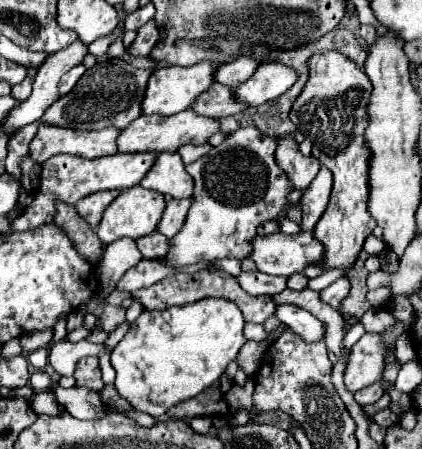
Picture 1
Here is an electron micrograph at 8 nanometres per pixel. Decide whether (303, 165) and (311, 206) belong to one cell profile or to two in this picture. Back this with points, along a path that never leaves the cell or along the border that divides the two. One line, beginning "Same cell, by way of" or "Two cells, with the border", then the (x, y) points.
Two cells, with the border (303, 191), (314, 181), (314, 178), (316, 178), (318, 172), (320, 171), (321, 165)

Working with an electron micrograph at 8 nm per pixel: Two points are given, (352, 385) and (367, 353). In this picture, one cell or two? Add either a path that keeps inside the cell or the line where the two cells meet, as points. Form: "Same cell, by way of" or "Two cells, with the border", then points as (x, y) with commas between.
Same cell, by way of (367, 372)

